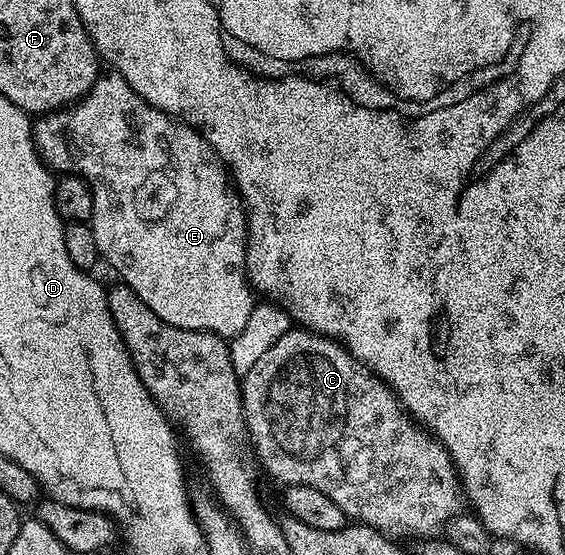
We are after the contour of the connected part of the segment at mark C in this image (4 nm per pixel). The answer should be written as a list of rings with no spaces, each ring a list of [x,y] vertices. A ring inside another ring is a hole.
[[[292,326],[242,377],[241,387],[243,390],[243,418],[247,425],[247,436],[255,443],[255,452],[263,463],[263,468],[271,476],[283,480],[284,485],[300,484],[301,486],[313,486],[313,490],[321,490],[321,494],[333,498],[337,506],[352,521],[367,524],[370,528],[378,528],[380,532],[389,534],[397,530],[414,538],[435,538],[446,529],[447,523],[453,517],[460,515],[459,500],[461,504],[461,481],[455,464],[451,461],[450,454],[445,446],[435,436],[432,436],[418,420],[407,413],[402,402],[395,396],[395,391],[384,382],[375,372],[370,372],[366,366],[353,354],[348,352],[338,340],[332,340],[330,336],[323,336],[319,332],[313,332],[310,328]]]

